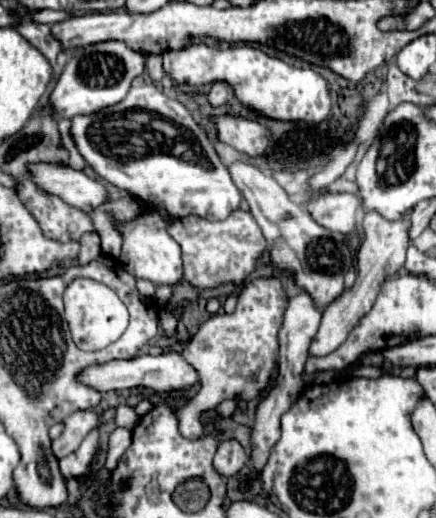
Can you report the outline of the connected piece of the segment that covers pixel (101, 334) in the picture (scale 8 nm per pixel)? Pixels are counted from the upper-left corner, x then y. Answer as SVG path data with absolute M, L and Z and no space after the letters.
M92 278L72 280L64 290L64 306L72 340L80 350L102 350L116 342L128 328L128 310L124 302L112 288Z

